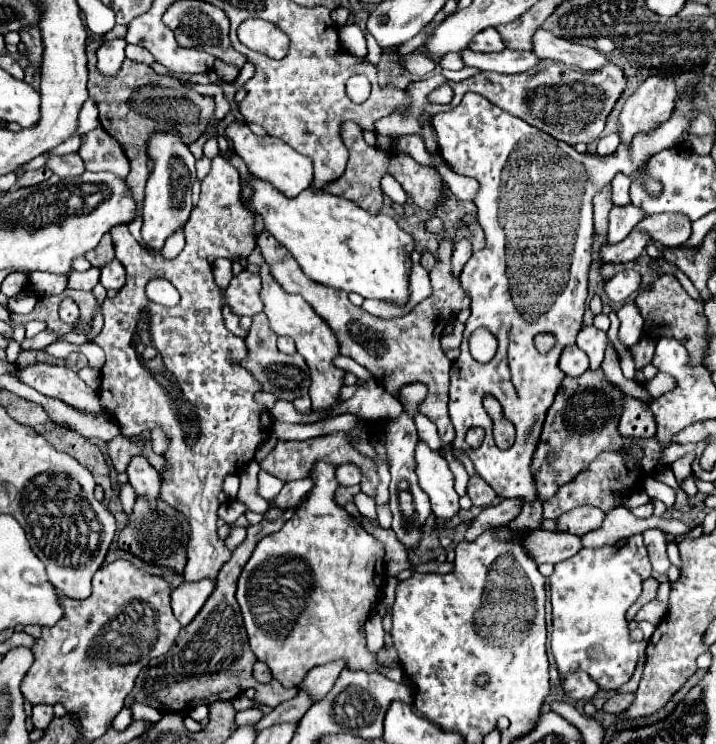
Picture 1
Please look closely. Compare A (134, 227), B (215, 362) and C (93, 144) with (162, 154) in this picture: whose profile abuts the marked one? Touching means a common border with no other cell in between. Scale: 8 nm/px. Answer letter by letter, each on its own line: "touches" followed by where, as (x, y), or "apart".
A: touches (142, 234)
B: touches (189, 215)
C: apart

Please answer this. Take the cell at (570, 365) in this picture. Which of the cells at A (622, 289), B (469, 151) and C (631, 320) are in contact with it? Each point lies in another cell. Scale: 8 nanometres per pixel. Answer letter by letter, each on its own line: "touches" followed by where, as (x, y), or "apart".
A: apart
B: touches (559, 358)
C: apart

